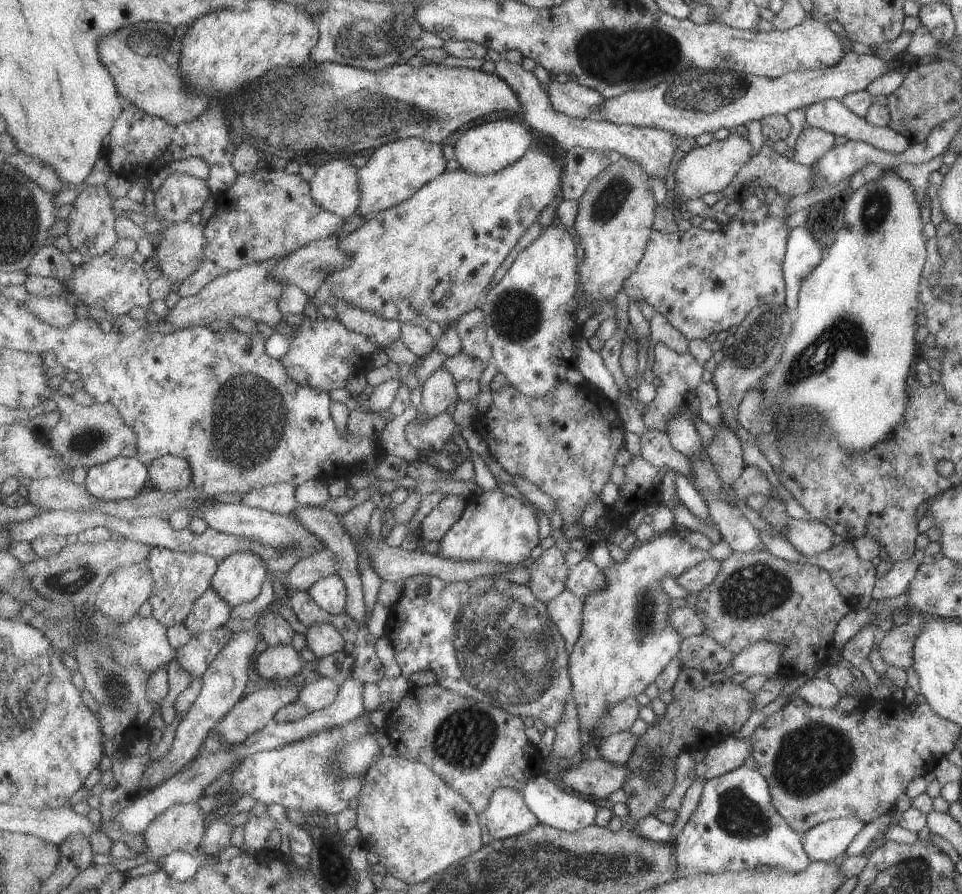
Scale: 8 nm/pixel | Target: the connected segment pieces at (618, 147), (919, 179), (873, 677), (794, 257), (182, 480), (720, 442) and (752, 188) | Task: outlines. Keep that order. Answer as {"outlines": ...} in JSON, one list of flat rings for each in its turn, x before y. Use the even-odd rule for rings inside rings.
{"outlines":[[[505,58,495,62,495,72,502,78,505,79,513,90,518,94,520,98,522,112,524,113,525,123,530,129,535,129,543,135,550,135,565,151,571,150,573,147,582,146,592,151,607,152,609,150,615,150,619,152,621,157,627,157,632,159,636,163,641,163,646,166,650,177,657,177,663,180,668,180,670,185,670,172,673,168,673,164,678,158,678,152,676,147,678,146,681,139,677,138,673,133,666,130,661,130,655,127,634,127,627,125,616,125,601,118,596,117,570,117,568,114,555,110,553,103,551,102,550,94,547,89,539,82,539,78,533,74,532,71,525,70,520,64,507,62]],[[945,150,939,151,933,158,918,165,901,163,893,168,895,174,899,175,903,180,909,181,917,204,929,200,927,196,927,177,931,172,937,171,942,164,945,153]],[[867,624,863,625,841,648,842,658,863,674,869,688,886,683,874,672,867,659,871,646,873,646,873,632,871,624]],[[807,225,789,231,788,249,784,252,782,266,786,294,784,304,787,309,797,308,803,280,823,258,819,243]],[[165,455,154,459,149,467,150,482,155,489,172,493,192,487,194,472,186,458]],[[723,422,721,428,713,431,715,439,704,449,719,480,731,488,745,466,741,461,743,452,734,432]],[[768,115,761,119,760,132,763,132,763,144,757,154,753,155,751,161,748,161,745,166,741,168,732,178,732,182,717,192,709,192,704,194,701,200,708,206,715,204,716,201,721,198,725,198,728,203,734,201,741,201,746,199,752,192,758,194,760,197,764,194,767,188,773,188,776,194,779,196,785,195,786,197,792,197,797,194,803,194,807,190,812,188,812,169,808,166,800,165,795,161,788,159,783,154,775,152,771,145,773,141,784,139,787,136,787,130,789,130,789,122,785,115],[765,130,779,130,779,134,765,134]]]}

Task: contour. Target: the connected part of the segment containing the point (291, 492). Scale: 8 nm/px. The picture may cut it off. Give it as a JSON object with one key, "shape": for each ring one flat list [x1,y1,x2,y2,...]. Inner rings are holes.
{"shape":[[275,483,255,489,244,495,242,501,250,507,259,507,278,515,290,515,300,505,296,486]]}

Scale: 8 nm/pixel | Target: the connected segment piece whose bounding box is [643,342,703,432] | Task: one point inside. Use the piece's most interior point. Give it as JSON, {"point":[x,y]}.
{"point":[674,374]}

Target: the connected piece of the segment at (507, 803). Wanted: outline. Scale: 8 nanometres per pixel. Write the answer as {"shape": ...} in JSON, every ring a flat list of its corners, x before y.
{"shape":[[511,787,496,790,485,815,487,828,495,839,520,835,540,823,538,816,529,808,524,792]]}

